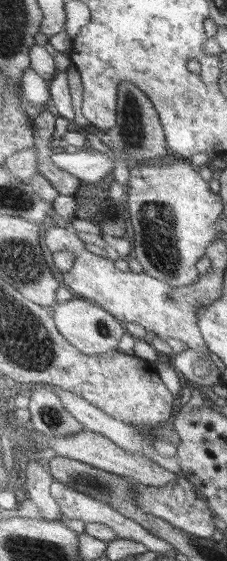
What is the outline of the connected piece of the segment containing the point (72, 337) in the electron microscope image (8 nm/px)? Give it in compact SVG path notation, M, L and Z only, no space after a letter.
M74 296L71 300L55 305L53 317L57 328L67 341L88 356L116 351L120 339L127 333L124 323L115 314L82 297Z

